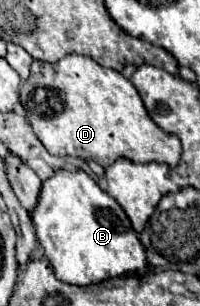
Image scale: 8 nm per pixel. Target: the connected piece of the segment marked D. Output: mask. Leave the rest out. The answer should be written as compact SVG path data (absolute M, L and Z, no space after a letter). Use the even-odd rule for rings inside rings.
M65 55L57 63L43 63L33 61L31 63L31 75L27 81L23 81L21 87L21 105L29 113L29 121L33 127L33 133L43 143L43 147L51 155L71 155L79 159L93 159L103 167L109 167L115 159L125 157L137 163L167 163L175 167L181 157L181 143L177 137L163 133L147 115L143 101L137 93L137 89L131 85L129 79L125 79L119 71L105 69L93 59L85 55Z

